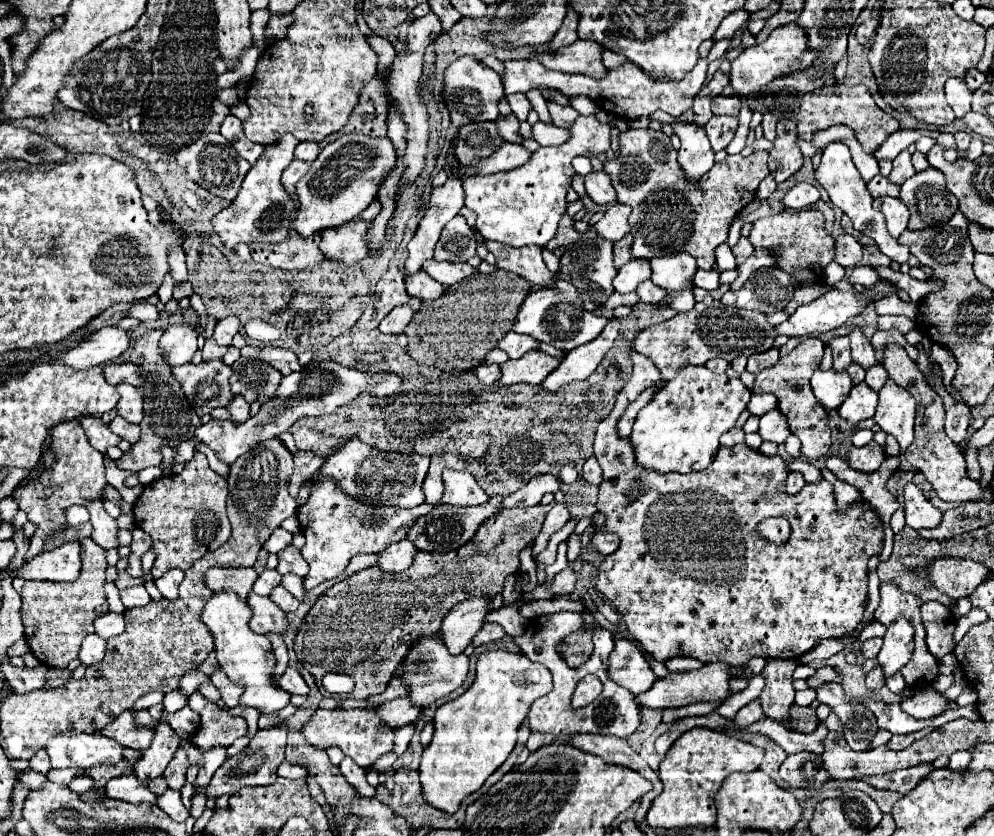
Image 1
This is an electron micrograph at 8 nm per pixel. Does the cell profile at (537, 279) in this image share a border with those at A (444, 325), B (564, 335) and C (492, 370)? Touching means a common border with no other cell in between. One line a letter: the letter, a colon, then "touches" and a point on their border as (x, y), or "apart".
A: touches (516, 275)
B: touches (546, 286)
C: apart

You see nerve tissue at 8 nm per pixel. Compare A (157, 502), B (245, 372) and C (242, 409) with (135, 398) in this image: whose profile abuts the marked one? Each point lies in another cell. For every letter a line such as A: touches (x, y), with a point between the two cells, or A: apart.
A: apart
B: apart
C: apart

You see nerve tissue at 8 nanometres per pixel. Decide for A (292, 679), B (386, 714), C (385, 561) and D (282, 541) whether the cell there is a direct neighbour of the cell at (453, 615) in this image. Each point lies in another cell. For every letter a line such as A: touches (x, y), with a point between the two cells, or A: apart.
A: apart
B: apart
C: apart
D: apart

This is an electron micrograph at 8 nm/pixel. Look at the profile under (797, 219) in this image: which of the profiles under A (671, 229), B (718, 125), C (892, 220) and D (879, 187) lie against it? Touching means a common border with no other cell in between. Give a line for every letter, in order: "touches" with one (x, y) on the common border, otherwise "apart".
A: apart
B: apart
C: apart
D: apart

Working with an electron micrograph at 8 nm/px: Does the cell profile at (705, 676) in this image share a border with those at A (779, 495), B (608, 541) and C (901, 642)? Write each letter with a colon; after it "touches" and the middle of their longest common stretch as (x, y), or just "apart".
A: touches (718, 661)
B: apart
C: apart

